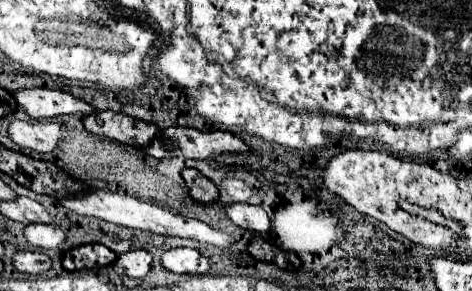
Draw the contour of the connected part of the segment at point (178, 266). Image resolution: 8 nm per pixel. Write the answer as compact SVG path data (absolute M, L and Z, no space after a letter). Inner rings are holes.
M179 247L179 249L169 249L163 253L161 263L167 271L173 273L189 273L189 275L203 275L209 271L209 261L195 249Z

